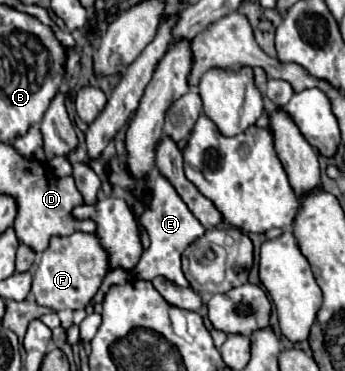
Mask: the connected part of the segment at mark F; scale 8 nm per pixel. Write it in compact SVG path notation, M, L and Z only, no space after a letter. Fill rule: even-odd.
M73 233L69 237L53 237L47 251L43 251L31 283L31 295L35 297L37 305L49 307L53 311L65 309L85 309L91 299L97 295L103 277L109 271L107 255L97 239L91 233Z

